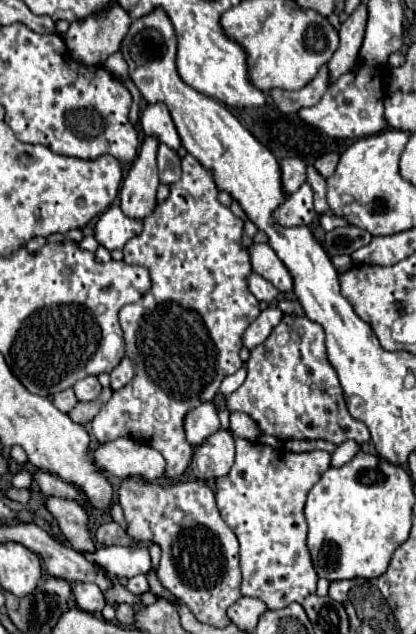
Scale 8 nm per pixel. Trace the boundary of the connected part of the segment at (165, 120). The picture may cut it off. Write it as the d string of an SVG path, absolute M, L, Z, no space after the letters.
M162 102L148 104L148 108L142 112L140 124L142 124L142 130L146 136L160 138L160 142L170 146L172 150L180 148L180 138L178 138L176 126L172 122L168 108Z

